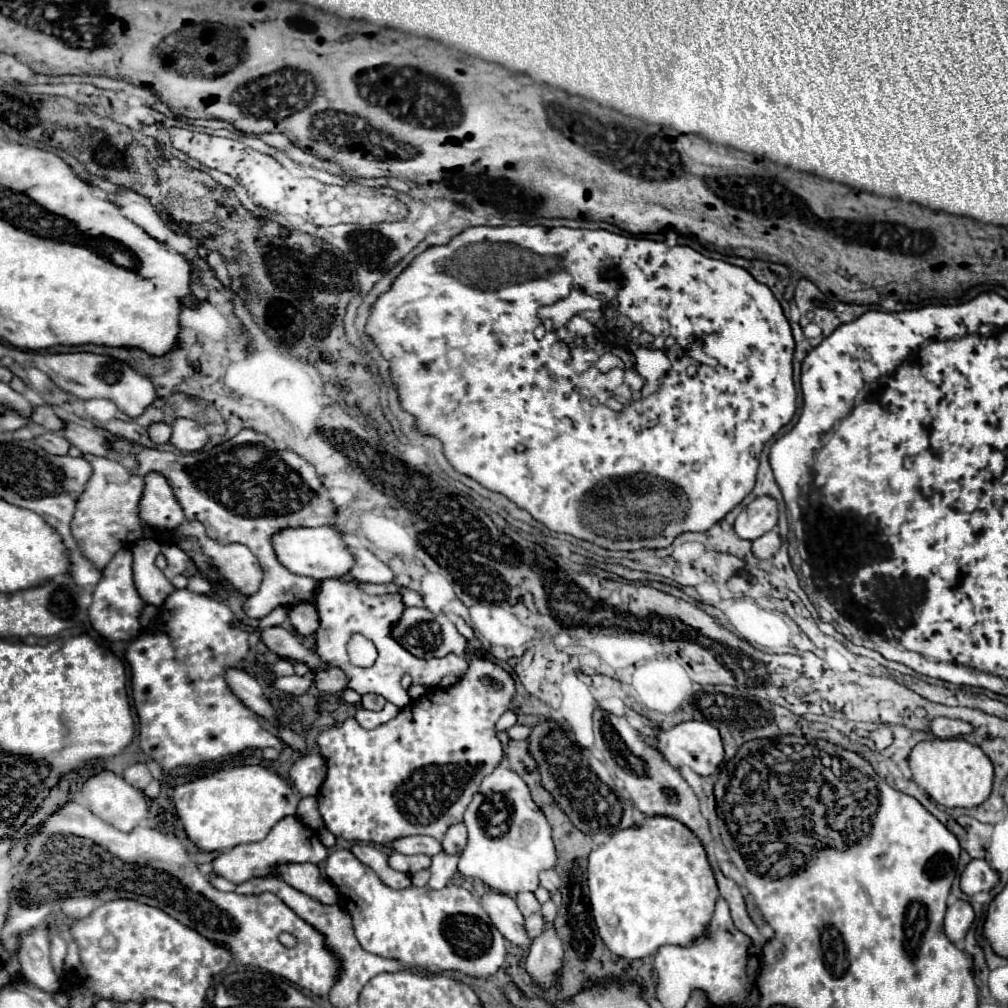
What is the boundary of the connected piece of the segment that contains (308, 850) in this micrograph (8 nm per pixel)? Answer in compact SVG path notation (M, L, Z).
M284 817L280 819L272 831L268 833L266 839L256 841L256 843L246 843L238 845L226 853L222 853L218 859L214 859L214 873L234 881L234 883L244 883L252 877L266 877L268 871L276 865L282 863L320 863L328 857L328 849L320 843L318 833L310 827L306 827L298 817Z

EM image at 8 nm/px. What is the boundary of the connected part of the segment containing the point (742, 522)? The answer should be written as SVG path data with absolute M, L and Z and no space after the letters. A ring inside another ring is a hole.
M764 495L764 497L756 497L740 511L734 529L738 537L754 541L764 533L772 531L776 523L778 523L778 503L774 497Z

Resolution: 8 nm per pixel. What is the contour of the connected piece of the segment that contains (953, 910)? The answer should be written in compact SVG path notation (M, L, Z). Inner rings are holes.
M956 901L954 905L948 907L946 919L944 919L944 931L946 937L954 943L958 943L960 939L966 937L970 925L974 923L974 909L968 901Z

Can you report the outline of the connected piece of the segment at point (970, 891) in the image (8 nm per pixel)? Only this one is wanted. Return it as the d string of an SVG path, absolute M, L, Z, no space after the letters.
M974 859L968 863L960 877L960 889L966 895L976 895L980 891L990 891L998 881L998 873L990 867L986 859Z

